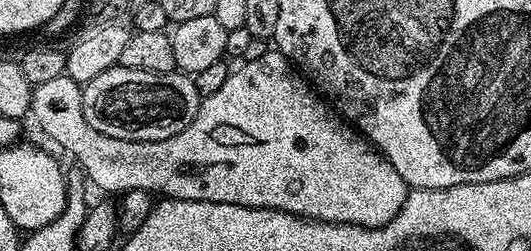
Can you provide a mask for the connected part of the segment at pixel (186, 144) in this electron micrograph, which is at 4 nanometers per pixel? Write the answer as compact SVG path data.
M271 49L264 53L256 61L245 61L242 67L235 66L231 70L228 81L216 89L216 93L205 96L198 104L196 117L180 133L172 137L164 137L160 141L124 141L120 137L108 137L108 133L100 133L88 125L84 117L84 101L82 100L83 84L72 81L72 77L62 74L52 81L44 81L34 87L34 96L30 102L30 115L38 122L38 127L54 143L59 143L66 151L74 154L74 159L82 163L86 175L99 187L102 193L121 193L132 189L144 189L158 197L167 199L187 199L188 201L204 201L205 203L227 203L228 205L240 205L241 207L267 207L273 211L287 211L293 215L299 215L301 219L319 219L325 223L347 223L357 227L383 227L404 209L404 201L408 194L408 188L404 177L396 173L396 169L386 159L381 151L375 149L349 122L335 113L324 102L323 96L301 74L296 73L289 59L277 49Z

